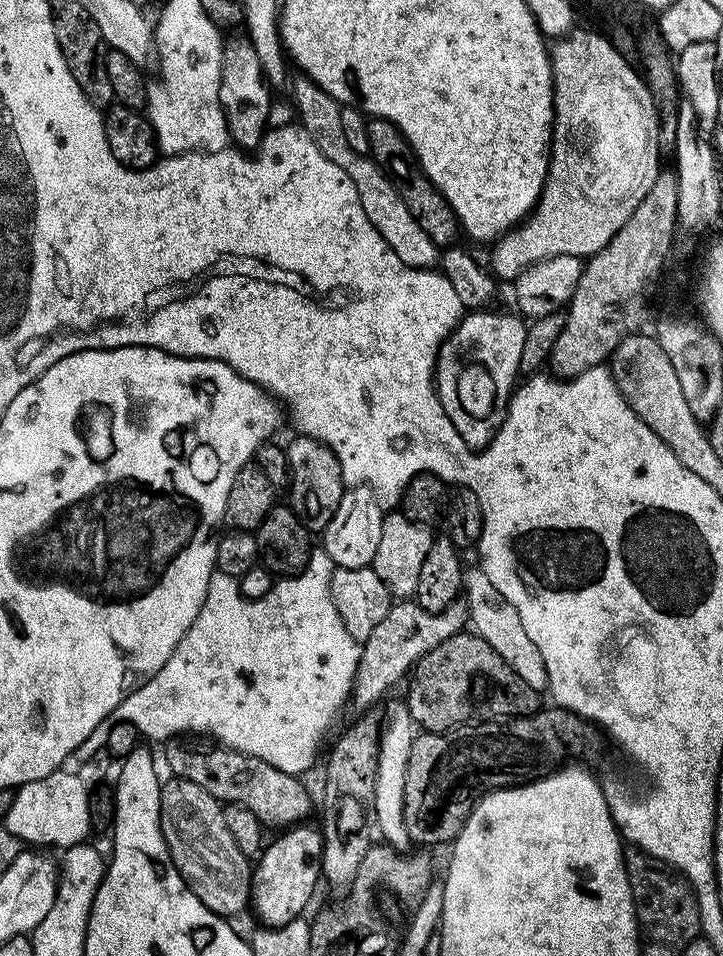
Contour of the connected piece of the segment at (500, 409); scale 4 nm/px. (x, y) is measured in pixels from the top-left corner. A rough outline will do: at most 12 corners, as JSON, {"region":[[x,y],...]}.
{"region":[[472,310],[436,355],[436,393],[473,450],[502,426],[528,338]]}

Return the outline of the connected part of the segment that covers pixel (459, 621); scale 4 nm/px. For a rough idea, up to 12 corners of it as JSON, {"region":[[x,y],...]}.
{"region":[[404,598],[362,641],[351,707],[368,710],[434,646],[465,631],[457,598]]}

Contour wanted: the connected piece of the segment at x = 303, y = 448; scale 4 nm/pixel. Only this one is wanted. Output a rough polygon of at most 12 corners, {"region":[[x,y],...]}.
{"region":[[287,441],[287,507],[323,530],[346,491],[334,450]]}

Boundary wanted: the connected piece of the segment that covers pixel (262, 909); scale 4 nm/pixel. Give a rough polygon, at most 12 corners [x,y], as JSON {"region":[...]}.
{"region":[[292,826],[252,869],[261,925],[301,919],[321,887],[324,837]]}

